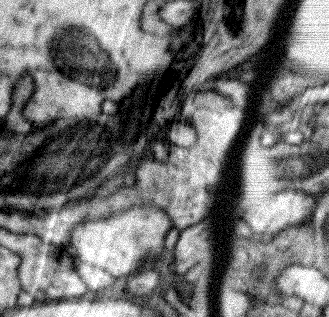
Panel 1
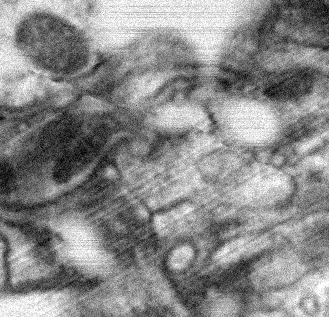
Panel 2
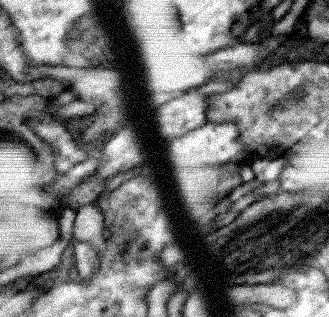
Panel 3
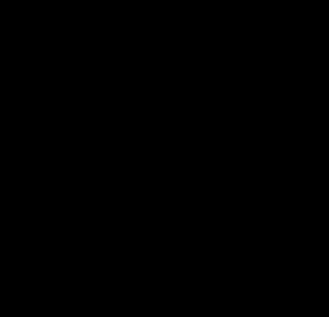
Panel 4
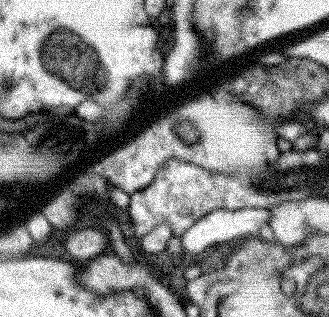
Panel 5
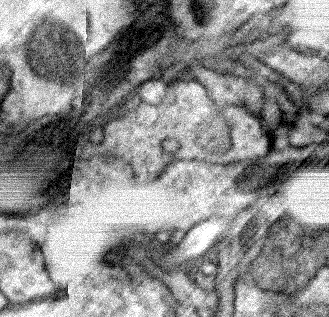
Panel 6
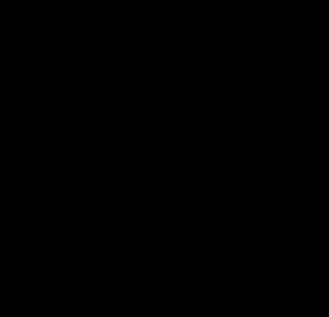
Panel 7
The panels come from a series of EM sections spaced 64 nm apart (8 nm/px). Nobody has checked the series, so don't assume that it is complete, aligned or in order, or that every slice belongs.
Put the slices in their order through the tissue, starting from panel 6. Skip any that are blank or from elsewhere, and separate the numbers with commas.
6, 1, 5, 2, 3

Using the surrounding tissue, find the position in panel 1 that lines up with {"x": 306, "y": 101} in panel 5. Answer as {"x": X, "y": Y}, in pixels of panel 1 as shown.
{"x": 287, "y": 104}

